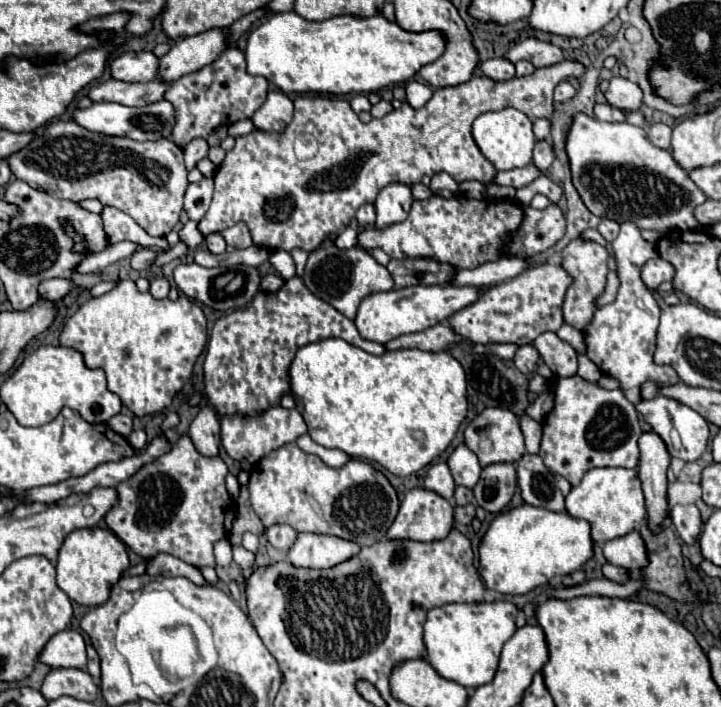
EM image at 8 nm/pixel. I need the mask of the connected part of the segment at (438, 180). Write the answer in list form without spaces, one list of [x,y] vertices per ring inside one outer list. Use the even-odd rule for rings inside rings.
[[[440,172],[440,174],[432,176],[430,190],[442,198],[454,198],[458,194],[458,184],[454,182],[454,178],[450,174]]]

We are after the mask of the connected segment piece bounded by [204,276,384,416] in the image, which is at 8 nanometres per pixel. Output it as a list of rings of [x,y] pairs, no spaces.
[[[292,278],[284,282],[278,292],[260,290],[252,304],[234,310],[216,320],[204,362],[204,392],[208,402],[224,414],[258,414],[270,406],[276,406],[282,394],[290,392],[288,366],[300,346],[324,340],[342,338],[370,354],[382,354],[384,346],[364,340],[354,322],[342,316],[328,302],[316,298],[302,282]]]

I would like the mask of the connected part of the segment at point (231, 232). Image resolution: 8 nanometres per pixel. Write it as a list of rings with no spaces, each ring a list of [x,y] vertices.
[[[236,224],[232,228],[226,228],[224,232],[218,232],[218,234],[222,234],[222,238],[226,240],[228,246],[234,246],[234,248],[240,248],[240,250],[252,246],[252,238],[250,238],[248,228],[244,224]]]

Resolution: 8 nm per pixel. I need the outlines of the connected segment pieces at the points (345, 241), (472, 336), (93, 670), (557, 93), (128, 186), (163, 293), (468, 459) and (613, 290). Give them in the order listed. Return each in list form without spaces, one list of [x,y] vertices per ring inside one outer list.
[[[348,226],[340,232],[340,236],[336,238],[334,244],[338,248],[352,248],[352,246],[356,246],[356,234],[358,234],[358,230],[354,230],[354,226]]]
[[[540,264],[534,268],[524,270],[516,278],[488,286],[480,292],[478,300],[470,306],[458,310],[454,316],[450,316],[448,324],[452,330],[456,330],[462,338],[490,346],[490,344],[528,344],[538,338],[538,334],[544,332],[558,332],[558,328],[564,324],[562,320],[562,302],[568,286],[572,284],[572,278],[562,266],[552,264]]]
[[[90,644],[86,646],[86,652],[88,652],[88,666],[86,666],[86,670],[94,678],[94,682],[100,684],[100,660],[98,660],[98,654],[96,654],[96,650]]]
[[[560,82],[560,84],[556,86],[556,90],[554,90],[554,102],[556,102],[556,104],[568,102],[570,98],[574,98],[574,94],[576,94],[576,90],[574,90],[574,86],[572,86],[570,82]]]
[[[76,122],[48,124],[30,146],[12,154],[6,162],[10,172],[32,188],[72,202],[98,198],[104,206],[126,212],[150,236],[166,236],[178,224],[188,188],[182,150],[172,140],[134,142],[90,132]]]
[[[154,278],[154,280],[150,280],[150,294],[152,294],[154,298],[166,298],[166,296],[168,296],[168,290],[170,290],[168,280],[164,280],[164,278]]]
[[[460,444],[454,448],[454,452],[448,458],[448,466],[454,476],[454,482],[466,488],[472,488],[478,482],[480,470],[482,470],[476,454],[466,444]]]
[[[610,272],[608,274],[608,282],[606,282],[606,290],[604,290],[604,294],[598,298],[598,304],[610,304],[610,302],[614,302],[614,298],[616,298],[616,294],[618,294],[618,286],[620,286],[620,282],[618,282],[618,276],[616,276],[616,272]]]

